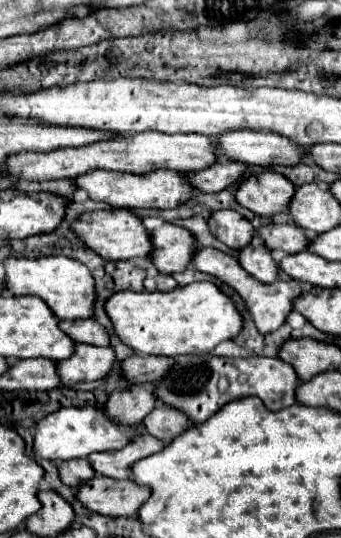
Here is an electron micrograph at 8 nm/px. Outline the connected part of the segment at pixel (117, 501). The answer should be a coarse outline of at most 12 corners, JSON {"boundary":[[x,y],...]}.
{"boundary":[[95,476],[77,500],[105,516],[137,516],[151,490]]}

